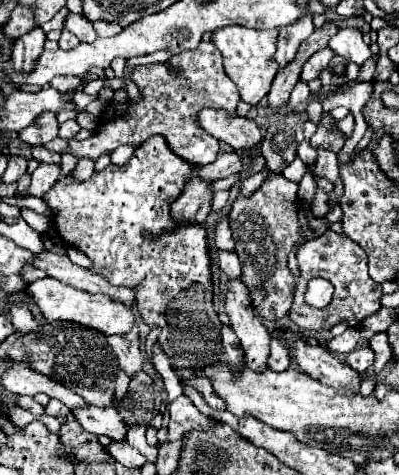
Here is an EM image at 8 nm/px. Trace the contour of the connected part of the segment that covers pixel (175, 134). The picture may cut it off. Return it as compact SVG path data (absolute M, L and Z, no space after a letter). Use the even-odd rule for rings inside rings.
M202 41L194 51L184 51L180 55L174 55L170 63L178 65L182 73L180 75L170 73L162 63L134 67L134 71L130 73L130 79L140 89L142 101L138 103L112 101L104 109L104 113L98 117L98 127L92 133L92 137L88 137L86 141L68 143L66 151L62 153L72 153L76 159L84 159L84 157L98 159L100 155L110 153L120 145L138 147L148 137L162 135L168 147L172 149L172 153L176 153L190 165L200 167L200 165L212 163L218 155L220 143L216 137L212 137L198 125L198 111L206 107L216 107L216 109L226 109L230 117L236 117L238 115L236 105L240 101L238 87L230 81L230 77L226 77L222 69L222 55L218 53L216 45L210 41Z

